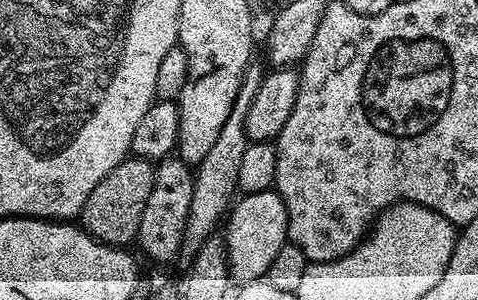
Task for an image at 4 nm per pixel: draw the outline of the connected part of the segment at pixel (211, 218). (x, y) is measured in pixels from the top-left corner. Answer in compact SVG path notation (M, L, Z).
M257 62L250 63L245 71L245 77L239 88L239 94L235 98L235 106L231 108L231 114L227 116L227 122L223 122L223 130L219 130L219 138L215 138L211 150L207 150L207 158L196 165L193 178L193 194L191 196L191 214L187 218L185 227L184 251L194 254L203 246L203 242L218 231L217 223L228 217L238 195L239 166L243 163L243 150L247 150L250 138L245 129L247 114L251 110L251 102L255 102L255 96L259 94L259 88L263 79L263 71Z

